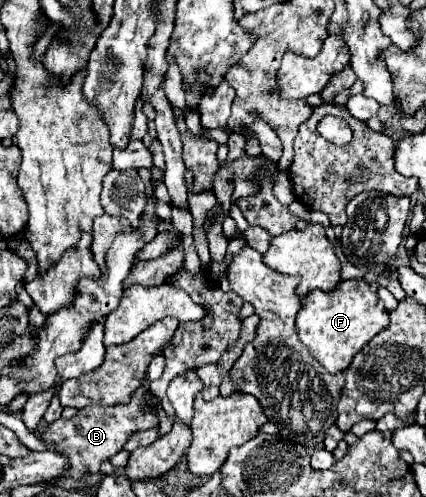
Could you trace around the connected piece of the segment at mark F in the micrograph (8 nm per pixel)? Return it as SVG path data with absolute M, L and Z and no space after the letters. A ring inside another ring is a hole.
M365 280L339 282L333 292L313 290L303 298L303 306L297 314L299 340L309 348L311 356L331 374L341 372L353 360L353 356L385 326L389 324L389 312L375 292L369 290Z

